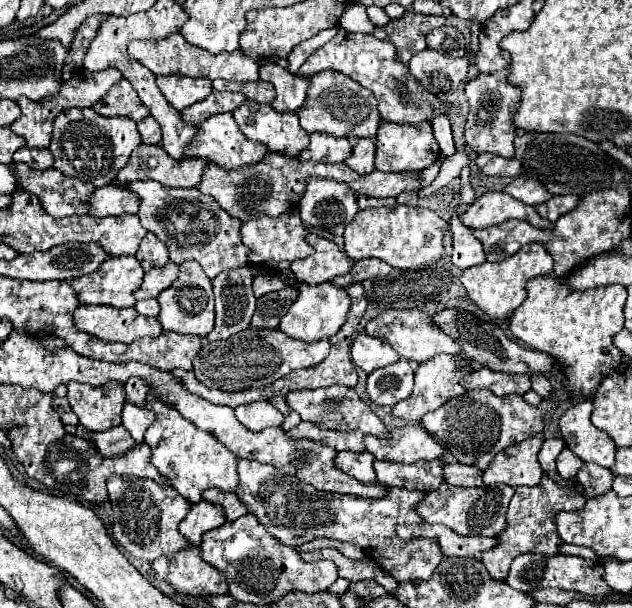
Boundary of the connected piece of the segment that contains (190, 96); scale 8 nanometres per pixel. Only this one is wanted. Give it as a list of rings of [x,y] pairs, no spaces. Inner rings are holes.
[[[168,74],[168,76],[156,76],[156,82],[166,100],[172,106],[176,106],[176,110],[184,110],[190,104],[204,100],[212,92],[212,82],[206,78]]]

